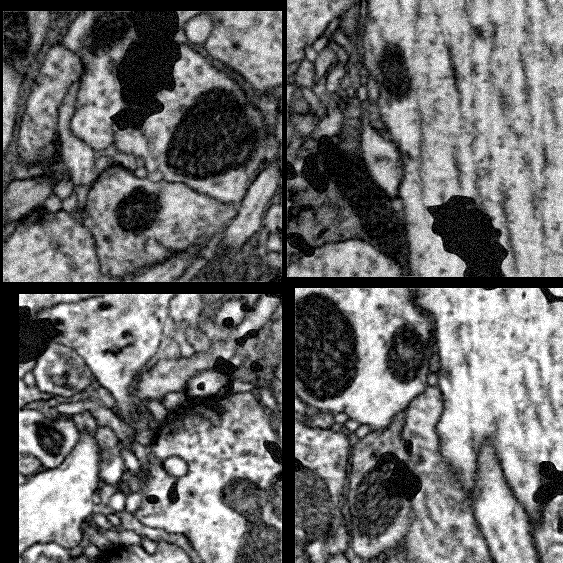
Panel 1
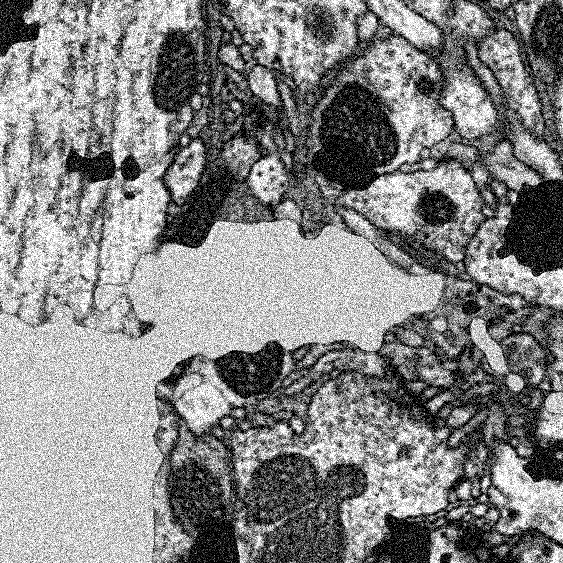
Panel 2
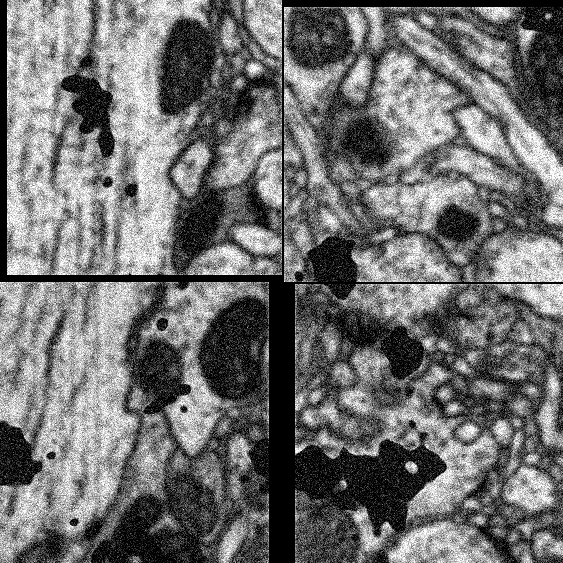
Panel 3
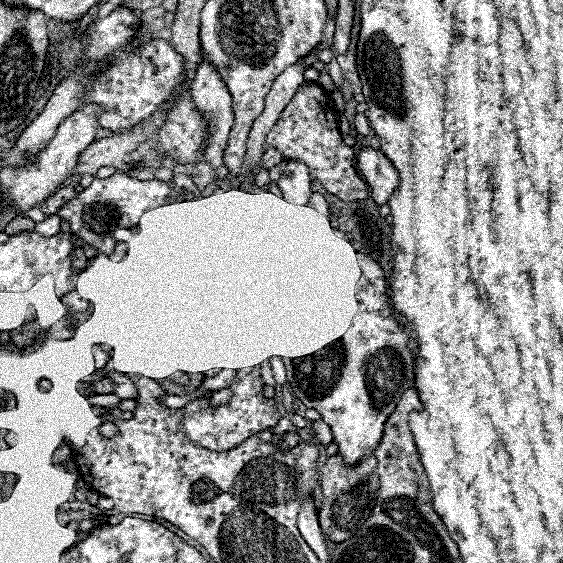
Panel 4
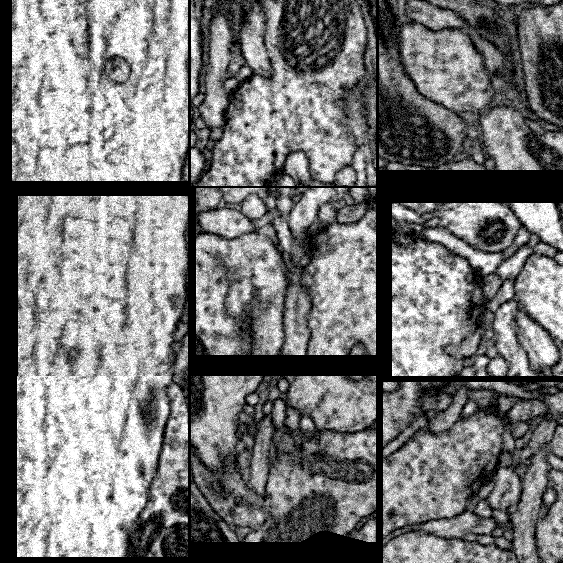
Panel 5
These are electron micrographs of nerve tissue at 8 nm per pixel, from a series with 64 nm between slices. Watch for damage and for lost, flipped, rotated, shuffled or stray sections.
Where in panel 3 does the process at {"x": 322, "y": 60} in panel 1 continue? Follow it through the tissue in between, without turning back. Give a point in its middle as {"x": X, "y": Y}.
{"x": 231, "y": 43}

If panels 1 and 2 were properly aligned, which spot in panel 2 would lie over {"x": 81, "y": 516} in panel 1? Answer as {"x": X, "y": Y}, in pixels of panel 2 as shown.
{"x": 500, "y": 504}

